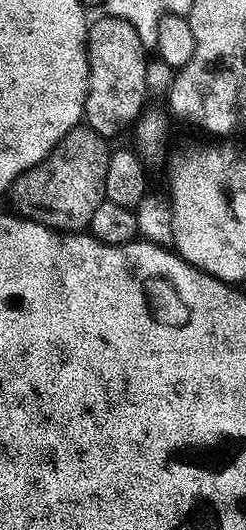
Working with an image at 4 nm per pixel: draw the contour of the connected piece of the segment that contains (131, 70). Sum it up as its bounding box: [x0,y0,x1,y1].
[82,16,147,140]

